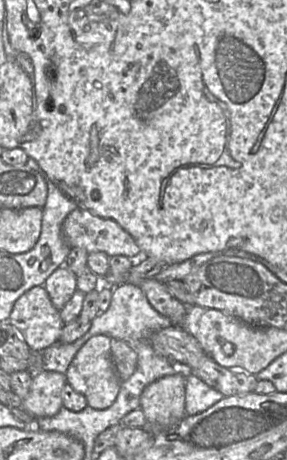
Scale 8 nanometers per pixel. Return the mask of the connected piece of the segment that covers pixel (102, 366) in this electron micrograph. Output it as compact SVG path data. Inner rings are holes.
M97 334L87 340L71 361L65 376L72 388L85 396L91 408L102 410L110 407L118 396L122 382L111 357L111 337Z

